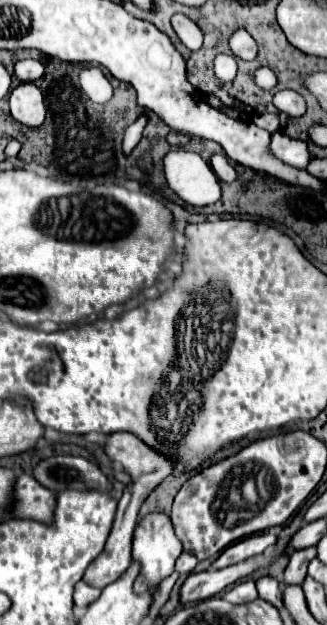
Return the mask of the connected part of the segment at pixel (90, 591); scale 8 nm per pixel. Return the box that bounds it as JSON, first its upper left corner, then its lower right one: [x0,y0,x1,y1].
[74,580,100,606]

